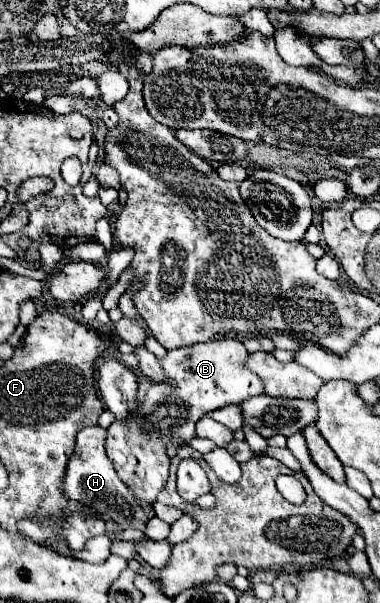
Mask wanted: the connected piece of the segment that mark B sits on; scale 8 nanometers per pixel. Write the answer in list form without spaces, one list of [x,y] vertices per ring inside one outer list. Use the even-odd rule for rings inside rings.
[[[218,338],[212,342],[198,343],[192,348],[168,350],[160,364],[166,378],[172,378],[176,384],[156,382],[144,378],[138,384],[136,410],[130,412],[124,420],[116,420],[108,428],[106,454],[114,462],[114,468],[120,480],[132,490],[138,500],[156,502],[158,492],[166,486],[170,458],[166,448],[172,440],[188,444],[196,438],[196,422],[210,412],[224,408],[228,404],[240,404],[244,398],[264,392],[260,378],[248,368],[244,368],[246,348],[236,338]]]

